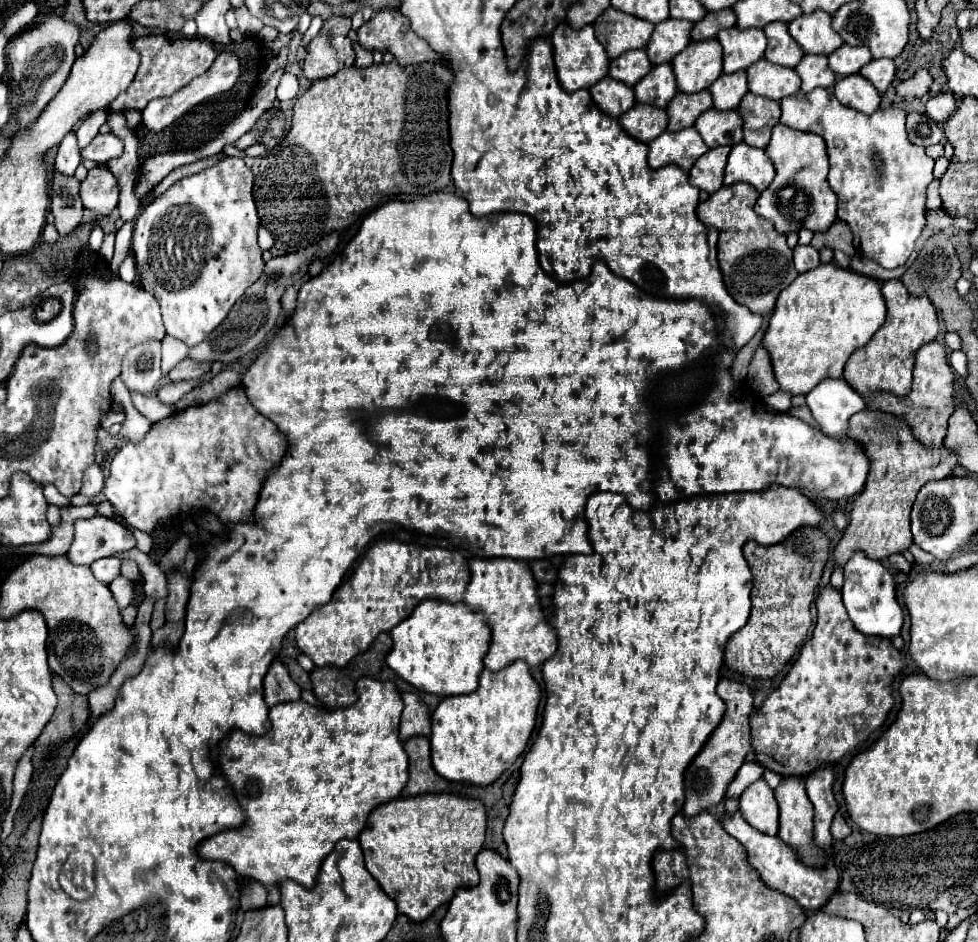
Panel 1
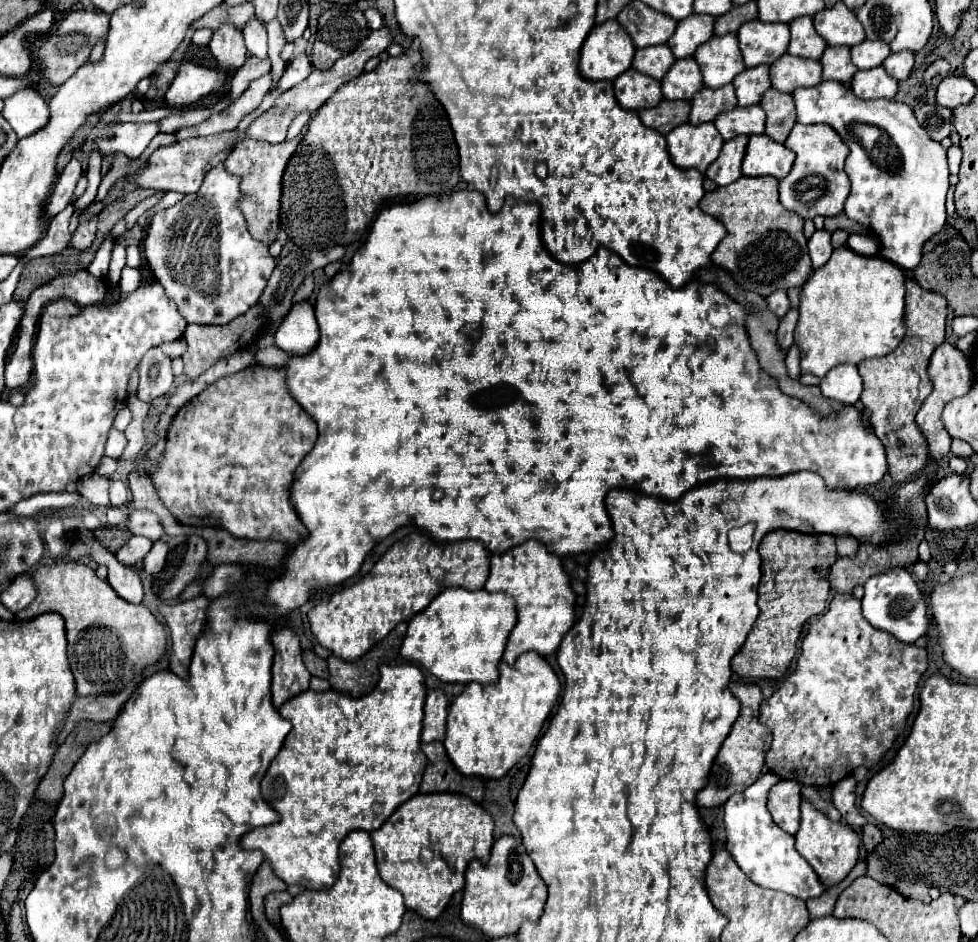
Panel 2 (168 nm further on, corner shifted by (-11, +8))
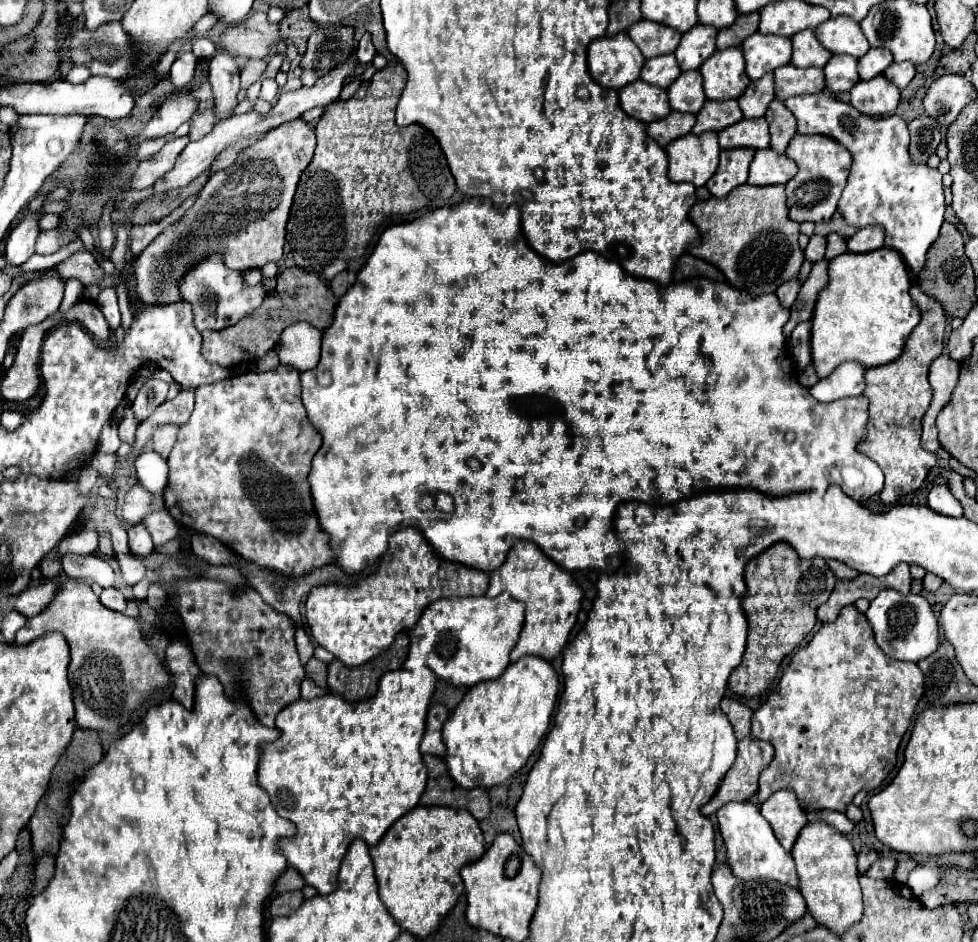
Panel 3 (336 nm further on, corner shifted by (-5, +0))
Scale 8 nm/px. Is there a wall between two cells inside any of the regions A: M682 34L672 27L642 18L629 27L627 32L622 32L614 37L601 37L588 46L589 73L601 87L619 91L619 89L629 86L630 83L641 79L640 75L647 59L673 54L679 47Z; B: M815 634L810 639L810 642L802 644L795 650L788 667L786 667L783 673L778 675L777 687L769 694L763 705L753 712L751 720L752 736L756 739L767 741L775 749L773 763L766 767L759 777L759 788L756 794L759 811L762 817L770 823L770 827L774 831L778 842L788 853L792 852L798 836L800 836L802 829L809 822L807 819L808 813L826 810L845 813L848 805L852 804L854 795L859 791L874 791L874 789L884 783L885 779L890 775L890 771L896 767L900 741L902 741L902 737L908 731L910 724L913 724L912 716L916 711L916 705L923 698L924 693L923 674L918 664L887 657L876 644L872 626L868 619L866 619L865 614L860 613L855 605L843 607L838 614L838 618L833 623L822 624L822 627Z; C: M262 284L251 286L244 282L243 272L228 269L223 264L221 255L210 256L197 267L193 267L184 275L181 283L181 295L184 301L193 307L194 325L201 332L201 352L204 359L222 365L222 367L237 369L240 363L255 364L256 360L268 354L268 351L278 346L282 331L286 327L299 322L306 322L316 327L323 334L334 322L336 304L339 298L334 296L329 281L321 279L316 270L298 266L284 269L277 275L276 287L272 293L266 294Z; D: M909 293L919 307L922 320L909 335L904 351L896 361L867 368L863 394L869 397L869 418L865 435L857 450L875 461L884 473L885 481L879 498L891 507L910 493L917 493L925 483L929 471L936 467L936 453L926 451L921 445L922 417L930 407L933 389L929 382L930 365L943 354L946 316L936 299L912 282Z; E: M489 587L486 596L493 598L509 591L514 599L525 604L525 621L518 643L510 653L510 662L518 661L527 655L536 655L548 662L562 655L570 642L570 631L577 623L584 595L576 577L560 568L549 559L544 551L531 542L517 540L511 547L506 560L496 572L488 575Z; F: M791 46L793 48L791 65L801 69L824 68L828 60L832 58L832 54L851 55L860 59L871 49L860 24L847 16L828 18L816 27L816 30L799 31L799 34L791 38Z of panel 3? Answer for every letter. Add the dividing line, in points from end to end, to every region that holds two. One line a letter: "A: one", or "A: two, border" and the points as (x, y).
A: two, border (627, 32), (626, 34), (646, 59)
B: two, border (758, 805), (780, 788), (789, 787), (795, 793), (801, 808), (807, 813)
C: two, border (265, 293), (261, 302), (234, 324), (219, 330), (207, 329), (201, 332)
D: one
E: one
F: two, border (815, 30), (815, 36), (832, 53)

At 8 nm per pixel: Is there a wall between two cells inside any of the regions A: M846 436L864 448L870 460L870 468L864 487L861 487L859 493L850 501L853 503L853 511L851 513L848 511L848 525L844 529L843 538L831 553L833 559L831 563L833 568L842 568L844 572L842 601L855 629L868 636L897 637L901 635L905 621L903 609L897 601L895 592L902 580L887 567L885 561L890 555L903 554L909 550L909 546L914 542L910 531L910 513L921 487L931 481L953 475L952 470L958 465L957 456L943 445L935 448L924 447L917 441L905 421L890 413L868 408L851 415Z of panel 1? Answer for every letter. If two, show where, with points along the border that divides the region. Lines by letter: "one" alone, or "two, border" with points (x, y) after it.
A: two, border (884, 562), (870, 558), (858, 551), (848, 559), (843, 568)

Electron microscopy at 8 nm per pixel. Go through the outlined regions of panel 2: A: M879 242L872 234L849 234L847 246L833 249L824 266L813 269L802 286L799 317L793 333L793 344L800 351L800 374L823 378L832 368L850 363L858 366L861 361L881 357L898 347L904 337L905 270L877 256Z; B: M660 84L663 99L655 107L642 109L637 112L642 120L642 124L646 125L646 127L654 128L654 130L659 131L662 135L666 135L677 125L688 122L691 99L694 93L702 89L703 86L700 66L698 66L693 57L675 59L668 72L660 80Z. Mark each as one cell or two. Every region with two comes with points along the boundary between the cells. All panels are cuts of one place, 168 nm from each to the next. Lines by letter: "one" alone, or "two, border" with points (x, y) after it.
A: two, border (846, 246), (859, 254), (876, 256)
B: two, border (663, 99), (683, 99), (690, 102)

